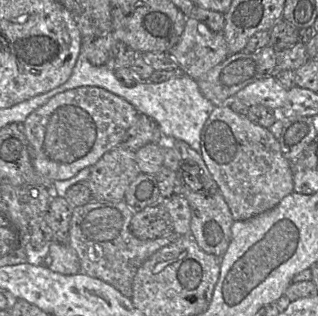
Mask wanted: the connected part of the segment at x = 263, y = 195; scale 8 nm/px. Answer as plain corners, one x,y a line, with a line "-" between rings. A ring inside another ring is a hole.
228,105
215,106
201,131
201,157
221,191
235,221
247,220
274,208
294,191
292,162
284,157
278,139
247,116
240,116

